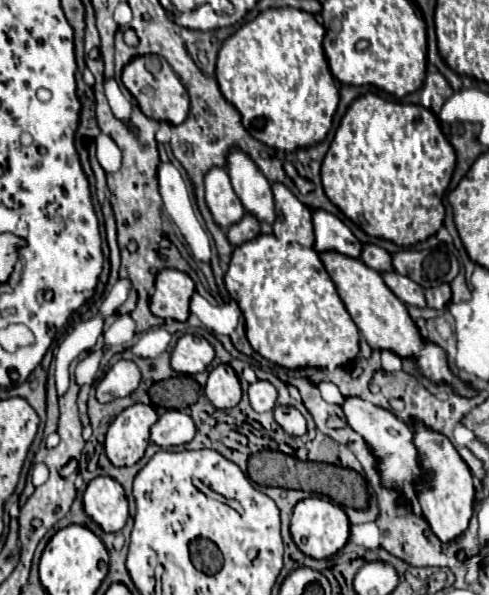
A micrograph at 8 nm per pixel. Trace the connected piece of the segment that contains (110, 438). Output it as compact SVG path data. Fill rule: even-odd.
M135 403L123 409L109 425L105 437L105 451L115 467L135 465L149 445L149 429L157 421L157 413L151 405Z

